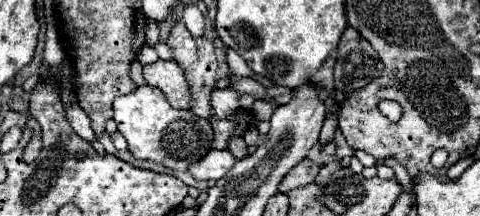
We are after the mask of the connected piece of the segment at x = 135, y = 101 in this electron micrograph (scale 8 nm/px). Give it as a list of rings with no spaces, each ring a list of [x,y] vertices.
[[[140,86],[134,92],[114,100],[114,122],[128,142],[128,150],[138,160],[160,162],[172,170],[186,170],[212,150],[210,122],[190,114],[190,110],[174,110],[168,100],[152,86]]]

